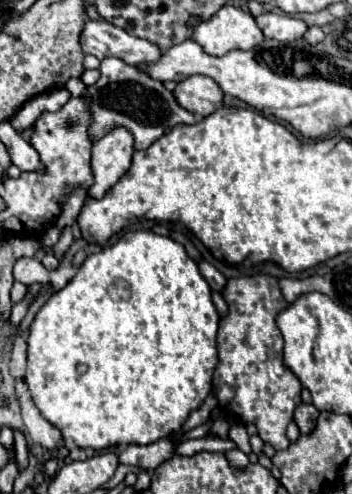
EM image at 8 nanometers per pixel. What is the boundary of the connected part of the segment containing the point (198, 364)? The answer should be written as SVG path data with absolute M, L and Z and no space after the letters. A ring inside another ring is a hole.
M133 230L121 236L121 240L117 244L113 244L111 248L105 248L99 254L91 254L83 266L77 270L77 274L71 278L71 282L53 292L49 296L49 300L39 308L31 328L29 328L29 338L27 338L27 374L25 374L25 382L31 390L33 402L39 408L39 412L61 430L63 438L71 438L79 448L93 448L93 450L101 450L107 446L117 446L117 444L153 444L159 438L169 436L169 432L179 430L187 416L197 410L203 400L209 396L213 384L213 372L215 372L215 364L217 364L217 328L219 328L219 314L215 310L215 304L211 300L211 288L205 282L205 278L201 276L197 264L187 256L183 244L159 236L155 232L149 230ZM117 280L123 280L129 284L129 298L117 302L111 298L109 294L109 286Z

